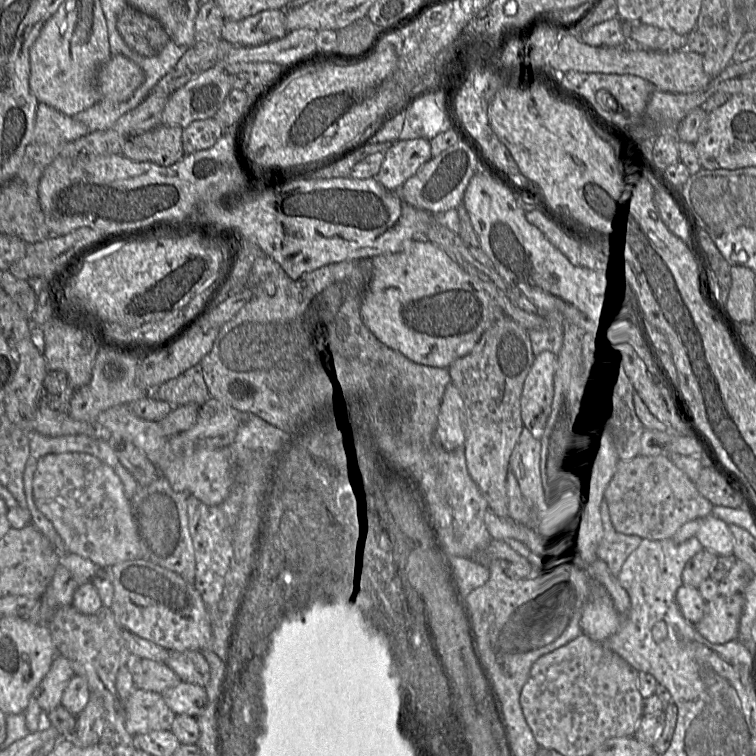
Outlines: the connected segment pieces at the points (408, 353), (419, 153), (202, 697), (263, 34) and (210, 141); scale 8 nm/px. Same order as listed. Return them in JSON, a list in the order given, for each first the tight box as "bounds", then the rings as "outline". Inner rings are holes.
[{"bounds":[361,239,506,368],"outline":[[[426,239],[414,240],[401,251],[393,254],[381,254],[371,258],[372,276],[368,289],[361,305],[361,317],[366,327],[375,337],[387,347],[401,353],[412,362],[426,366],[444,368],[449,367],[455,360],[470,353],[478,344],[483,334],[495,323],[497,319],[506,316],[494,303],[489,294],[472,278],[459,264],[452,260],[442,249],[427,241]]]},{"bounds":[374,140,431,191],"outline":[[[397,140],[385,153],[384,161],[374,178],[386,189],[393,191],[400,188],[431,158],[430,140]]]},{"bounds":[161,681,208,717],"outline":[[[184,681],[163,691],[161,696],[175,715],[193,717],[198,717],[204,711],[208,701],[205,687]]]},{"bounds":[222,9,287,46],"outline":[[[272,9],[238,21],[226,21],[222,39],[234,46],[258,46],[281,39],[287,33],[285,12]]]},{"bounds":[182,117,224,154],"outline":[[[213,117],[193,121],[183,128],[182,143],[185,154],[212,147],[224,132],[224,127]]]}]

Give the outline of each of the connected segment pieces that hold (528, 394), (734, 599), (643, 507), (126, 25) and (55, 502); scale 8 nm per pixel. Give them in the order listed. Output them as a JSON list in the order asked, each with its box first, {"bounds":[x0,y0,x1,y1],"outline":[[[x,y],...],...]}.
[{"bounds":[521,351,557,439],"outline":[[[551,351],[535,355],[523,385],[521,417],[524,426],[533,430],[538,439],[552,411],[556,366],[557,356]]]},{"bounds":[694,593,743,644],"outline":[[[742,593],[718,595],[706,602],[704,615],[694,624],[695,629],[712,644],[725,644],[735,640],[743,607]]]},{"bounds":[601,456,713,540],"outline":[[[637,456],[629,461],[620,461],[616,471],[601,497],[607,507],[614,530],[624,535],[638,536],[642,540],[664,540],[672,538],[685,523],[711,515],[713,505],[704,498],[684,472],[678,469],[667,456]]]},{"bounds":[116,4,170,57],"outline":[[[128,4],[118,15],[116,26],[123,41],[144,57],[159,54],[170,36],[153,16]]]},{"bounds":[33,453,144,569],"outline":[[[84,453],[41,457],[33,479],[33,499],[37,509],[52,522],[67,552],[106,569],[121,562],[144,559],[122,482],[97,458]]]}]

